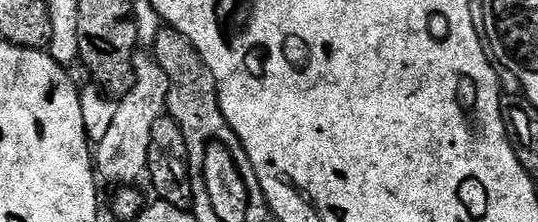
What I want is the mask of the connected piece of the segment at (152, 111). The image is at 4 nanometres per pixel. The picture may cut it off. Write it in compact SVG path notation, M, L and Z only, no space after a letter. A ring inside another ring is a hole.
M149 54L133 57L135 86L116 101L115 118L108 133L95 144L95 172L102 181L110 180L113 186L133 186L140 176L146 175L151 150L151 130L159 118L166 115L168 106L168 80L163 66Z

